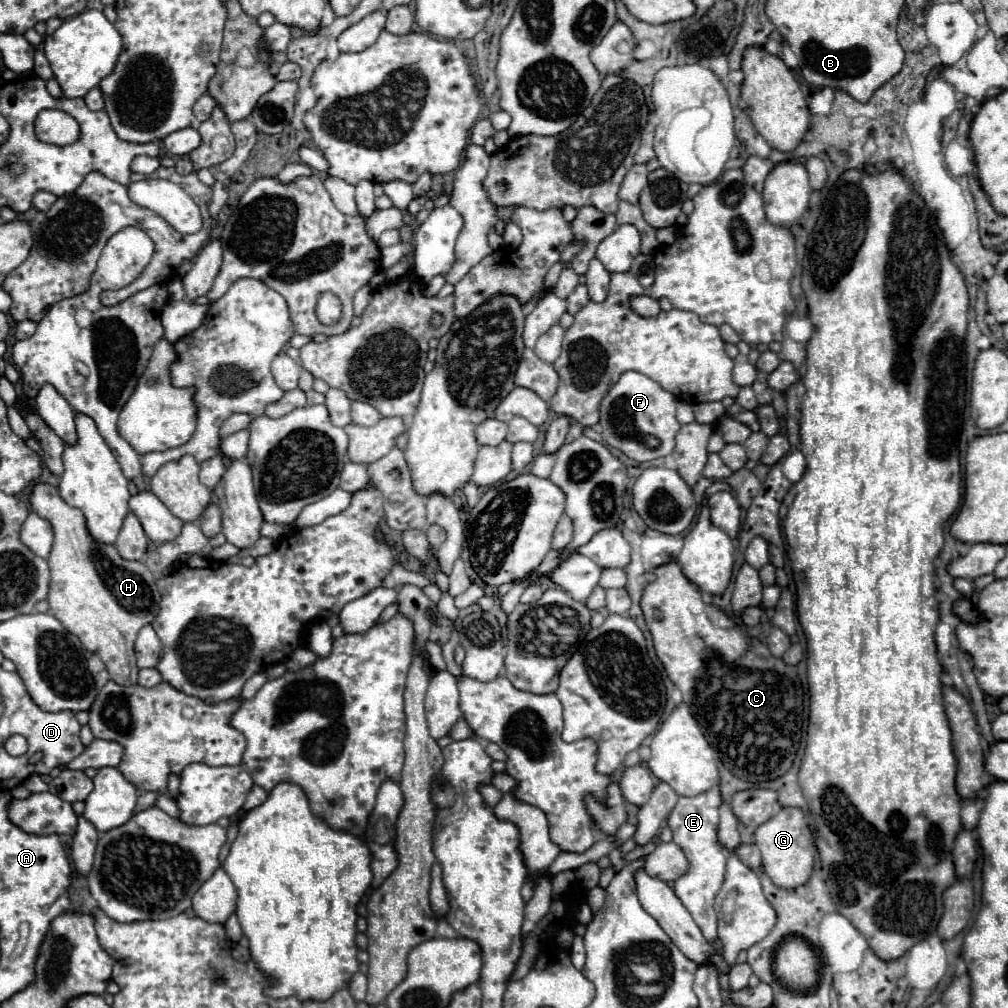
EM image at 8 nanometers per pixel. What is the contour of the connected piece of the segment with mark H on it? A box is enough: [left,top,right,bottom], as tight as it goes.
[29,482,161,686]

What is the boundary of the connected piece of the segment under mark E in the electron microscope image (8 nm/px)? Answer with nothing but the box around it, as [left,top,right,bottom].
[667,794,727,942]

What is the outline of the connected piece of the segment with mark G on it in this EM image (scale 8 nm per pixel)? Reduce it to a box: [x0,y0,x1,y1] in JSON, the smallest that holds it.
[755,808,817,890]

